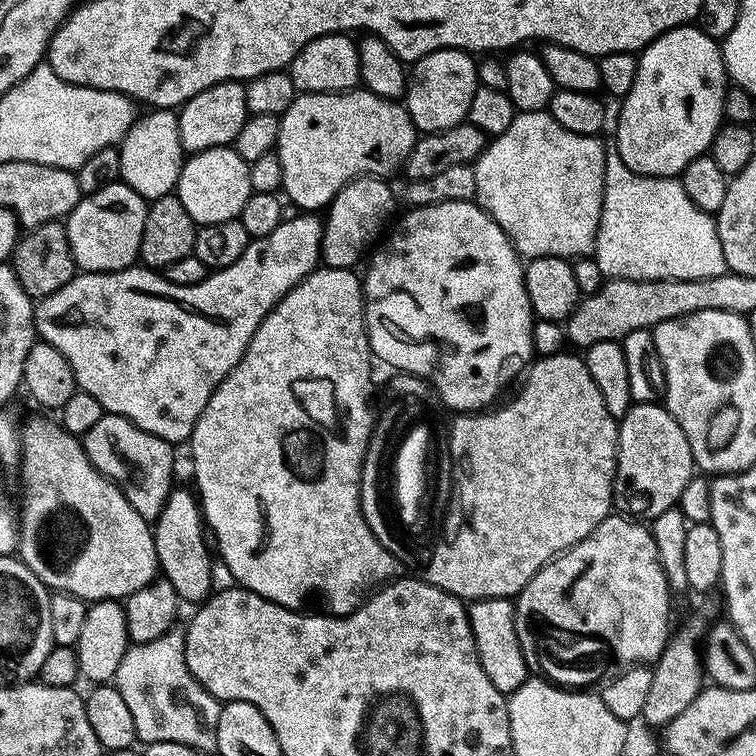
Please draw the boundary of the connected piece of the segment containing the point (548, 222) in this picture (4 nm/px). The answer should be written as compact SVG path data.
M517 112L514 122L502 134L491 137L485 143L484 153L474 162L474 190L476 191L474 200L480 205L480 209L508 235L508 240L516 248L517 253L524 258L535 258L538 256L562 256L565 258L579 258L581 256L592 256L596 251L596 235L600 225L600 215L602 214L602 198L604 197L604 171L606 170L606 158L604 157L605 141L600 141L599 135L583 136L574 134L574 130L566 130L553 118L551 112Z

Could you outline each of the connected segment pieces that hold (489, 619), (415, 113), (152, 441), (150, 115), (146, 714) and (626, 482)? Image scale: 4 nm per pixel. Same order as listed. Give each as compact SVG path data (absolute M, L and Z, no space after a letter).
M508 598L474 600L467 605L470 628L474 634L474 646L478 650L478 662L486 670L486 678L494 682L494 690L511 694L530 679L529 657L516 633L516 606Z
M443 48L426 54L411 65L407 77L406 107L414 126L424 134L441 132L468 119L470 98L478 86L477 61L462 48Z
M105 414L91 430L82 437L84 453L90 462L112 483L124 492L124 497L142 514L146 521L155 521L164 509L168 495L174 491L172 484L173 445L162 438L134 426L124 416Z
M170 108L145 111L132 125L127 137L120 141L120 180L128 183L145 201L151 202L171 196L176 191L178 174L182 170L186 153L180 141L179 115Z
M173 628L152 642L131 645L123 656L122 662L119 663L114 686L122 694L126 706L130 709L130 714L134 717L137 739L141 743L174 741L182 742L206 754L208 751L210 753L215 751L218 714L222 706L190 673L185 660L183 629Z
M633 403L626 415L619 417L612 499L623 515L651 518L677 507L682 490L693 475L690 442L686 442L682 426L678 426L663 403Z

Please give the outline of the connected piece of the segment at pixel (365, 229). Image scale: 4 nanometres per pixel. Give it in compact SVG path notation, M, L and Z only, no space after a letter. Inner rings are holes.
M359 176L333 198L323 221L321 261L330 268L352 268L373 247L372 242L385 226L394 208L394 194L381 177Z

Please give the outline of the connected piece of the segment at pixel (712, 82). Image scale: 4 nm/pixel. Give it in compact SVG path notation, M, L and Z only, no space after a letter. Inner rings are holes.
M681 26L672 28L663 36L656 39L655 44L648 45L647 49L639 53L640 74L634 78L634 86L632 90L622 97L624 104L624 116L620 116L616 120L616 140L614 147L618 150L618 154L622 158L622 162L626 162L626 166L631 172L638 172L642 176L667 176L669 178L679 177L684 168L695 156L705 155L706 150L712 147L713 135L722 127L722 102L726 98L730 87L728 72L722 66L722 48L719 43L713 42L710 37L705 36L701 28L695 26Z

